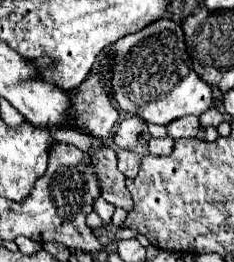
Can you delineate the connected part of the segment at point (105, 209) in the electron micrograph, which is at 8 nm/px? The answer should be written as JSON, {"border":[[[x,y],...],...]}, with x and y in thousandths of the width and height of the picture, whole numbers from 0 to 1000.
{"border":[[[415,752],[406,775],[397,775],[397,805],[440,836],[440,851],[466,851],[466,844],[474,844],[483,798],[491,798],[491,790],[483,790],[474,775],[457,775],[449,760],[432,760],[432,752]]]}

